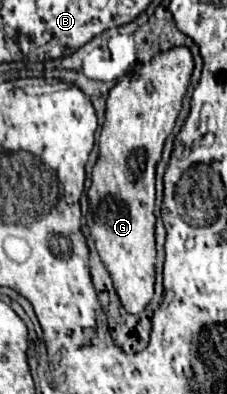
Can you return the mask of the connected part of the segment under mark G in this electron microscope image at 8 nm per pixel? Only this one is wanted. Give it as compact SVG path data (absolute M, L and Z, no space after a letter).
M185 46L171 48L157 54L151 62L139 66L125 74L107 96L105 122L99 136L99 158L91 172L89 198L89 230L95 240L101 262L113 278L115 292L123 308L131 314L139 314L153 298L155 284L155 164L161 158L165 138L171 134L177 114L181 110L181 100L189 88L193 72L193 56Z

